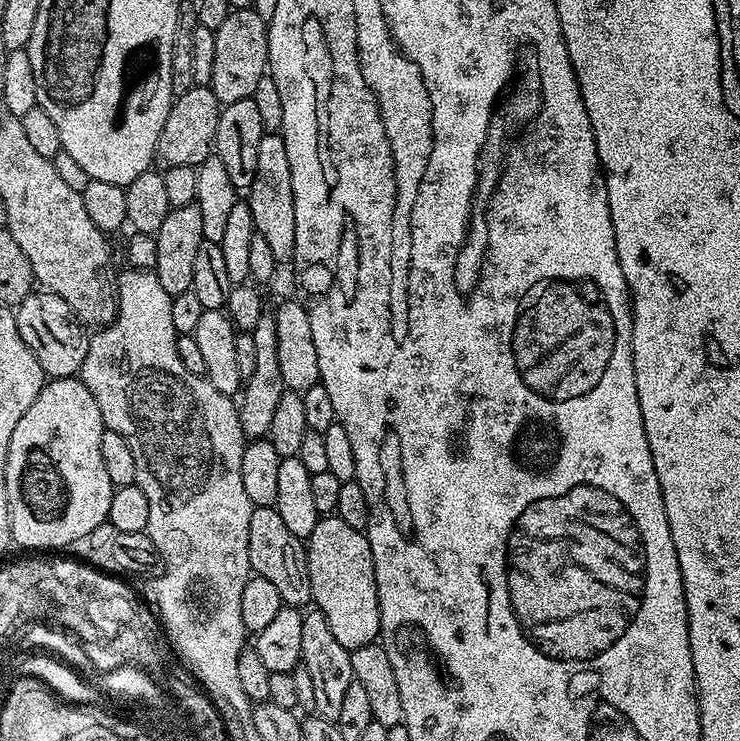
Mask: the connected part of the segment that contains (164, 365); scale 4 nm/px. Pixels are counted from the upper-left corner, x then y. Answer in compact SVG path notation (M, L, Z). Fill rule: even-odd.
M128 268L120 276L120 301L116 304L116 321L109 328L104 328L95 337L88 341L86 358L82 362L78 373L79 379L84 381L86 390L94 394L94 402L98 402L98 410L102 410L102 422L109 432L122 434L126 442L130 442L130 450L134 454L134 466L136 467L136 483L139 484L142 494L146 494L146 502L150 502L150 522L147 526L148 537L158 546L158 550L164 559L164 574L159 577L156 588L156 604L158 619L172 645L177 657L186 665L192 673L197 685L203 688L205 693L213 701L221 705L229 704L236 711L236 716L244 722L251 721L253 701L248 699L246 690L242 690L238 682L238 658L246 646L246 633L242 626L242 590L246 587L248 577L253 575L250 566L250 514L253 504L250 498L246 498L246 489L242 486L242 454L246 437L240 421L240 410L237 401L230 396L223 396L218 390L214 390L212 383L203 375L190 373L183 365L182 358L178 354L176 340L178 334L174 330L174 321L170 319L170 306L172 297L162 290L162 282L158 282L155 271L143 268Z

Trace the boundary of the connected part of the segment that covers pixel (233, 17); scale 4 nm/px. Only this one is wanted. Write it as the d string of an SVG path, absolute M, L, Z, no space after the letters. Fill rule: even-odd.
M237 8L229 12L226 22L214 29L214 74L210 85L221 105L246 100L254 94L254 86L266 75L268 67L268 21L258 18L253 8Z

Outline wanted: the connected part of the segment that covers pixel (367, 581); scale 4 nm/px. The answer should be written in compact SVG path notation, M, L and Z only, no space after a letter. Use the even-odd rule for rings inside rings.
M335 514L321 516L306 541L312 604L326 614L335 640L346 649L377 643L380 635L378 590L374 578L374 558L364 532L346 526Z

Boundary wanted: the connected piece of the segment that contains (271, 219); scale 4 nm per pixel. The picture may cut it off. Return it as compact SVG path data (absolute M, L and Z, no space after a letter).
M280 132L267 133L258 146L258 171L246 192L246 203L254 218L256 235L270 246L277 265L291 265L296 255L294 238L294 182L290 178L290 158L286 158L286 142Z

